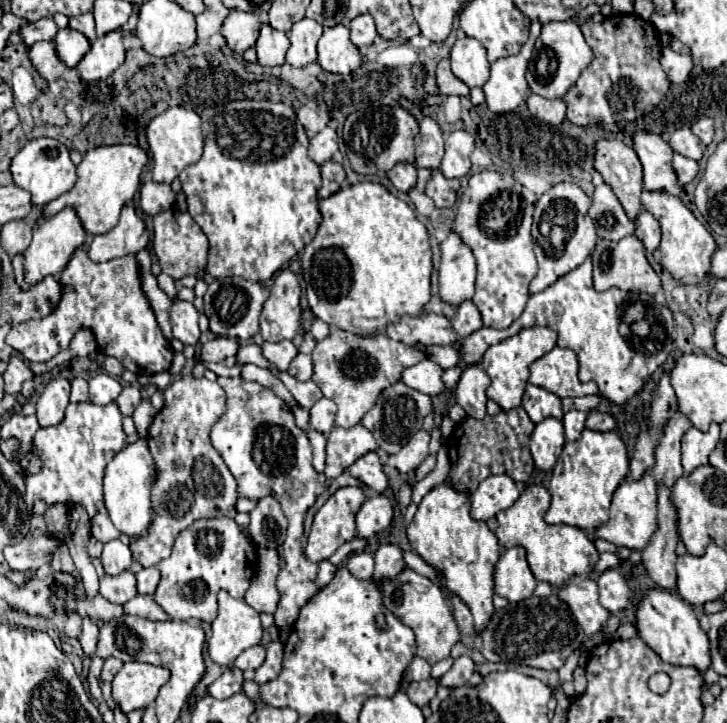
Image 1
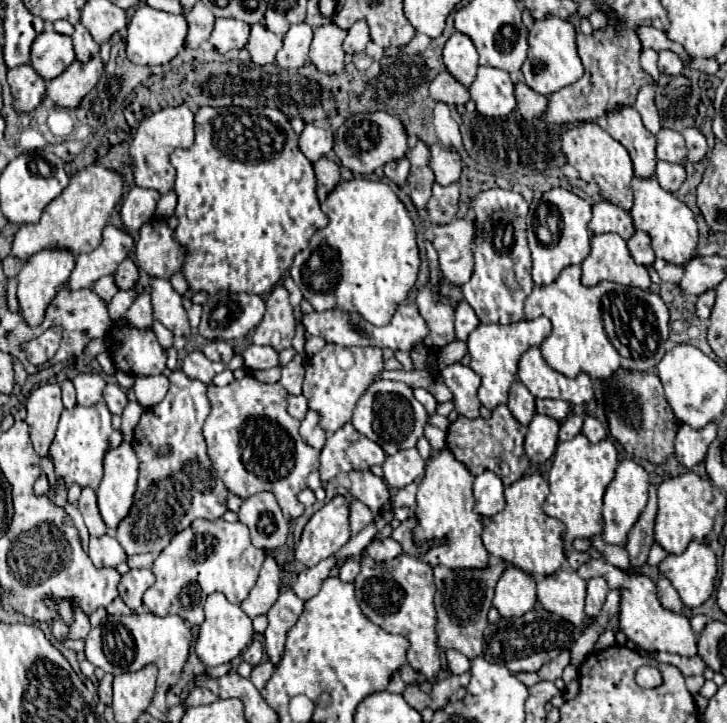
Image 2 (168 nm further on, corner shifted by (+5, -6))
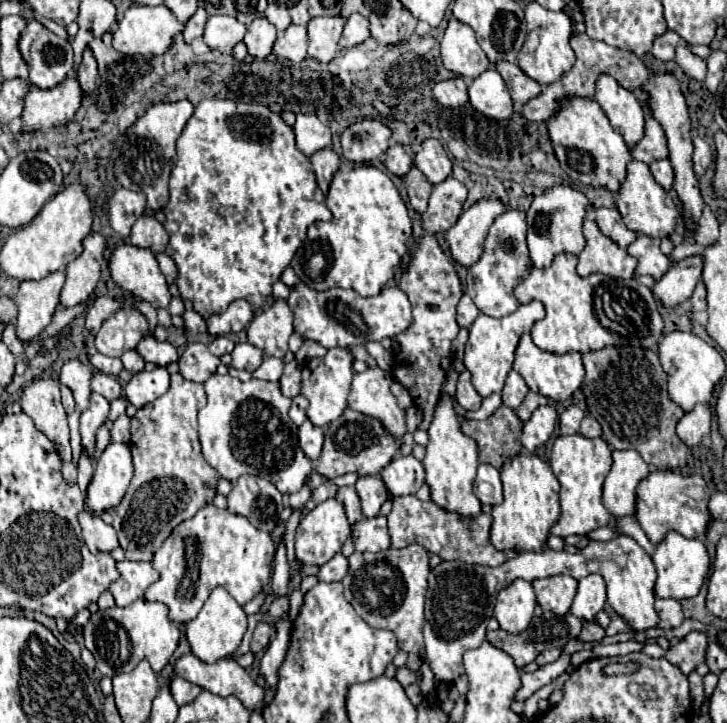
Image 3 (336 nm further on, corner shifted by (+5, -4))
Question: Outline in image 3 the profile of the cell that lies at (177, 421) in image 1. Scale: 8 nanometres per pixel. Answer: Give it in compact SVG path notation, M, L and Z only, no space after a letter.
M177 372L171 376L169 390L163 396L159 396L155 402L149 402L147 406L139 408L137 414L131 418L129 446L133 454L135 474L133 474L127 494L123 496L123 502L115 508L115 518L113 518L113 528L119 534L119 544L125 550L127 560L149 562L153 554L161 548L161 544L167 540L167 536L173 532L173 528L193 518L201 508L211 504L217 494L219 474L215 468L211 468L205 462L201 454L199 438L197 438L197 412L199 408L205 406L205 398L207 396L205 396L203 384L185 380Z

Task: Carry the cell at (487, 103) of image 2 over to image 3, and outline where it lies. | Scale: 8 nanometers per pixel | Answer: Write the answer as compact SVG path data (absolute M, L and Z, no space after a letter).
M495 68L485 70L471 82L469 102L477 112L495 120L507 120L513 112L513 100L509 96L509 90Z

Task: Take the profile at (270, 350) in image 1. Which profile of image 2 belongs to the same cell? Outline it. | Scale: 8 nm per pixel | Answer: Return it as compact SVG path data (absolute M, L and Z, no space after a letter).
M251 344L241 352L243 364L249 370L263 370L263 368L273 368L279 366L279 352L271 346L257 346Z

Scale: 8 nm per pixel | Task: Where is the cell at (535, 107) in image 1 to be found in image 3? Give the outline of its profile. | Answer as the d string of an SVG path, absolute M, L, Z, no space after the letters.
M497 62L497 72L503 76L509 92L511 92L511 98L513 102L517 104L527 104L531 98L539 96L541 94L541 86L527 78L527 74L523 74L519 70L517 64L511 64L511 62Z

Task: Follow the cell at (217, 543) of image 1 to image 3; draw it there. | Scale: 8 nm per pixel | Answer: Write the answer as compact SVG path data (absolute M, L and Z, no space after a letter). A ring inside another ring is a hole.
M211 504L199 510L195 518L181 522L163 542L163 546L155 552L151 564L161 578L145 590L145 600L167 604L171 620L175 622L193 620L215 586L223 586L243 606L267 586L271 578L273 558L275 544L269 534L255 530L255 526L247 522L247 518L239 518L229 510L219 510ZM197 558L199 558L199 584L197 584Z

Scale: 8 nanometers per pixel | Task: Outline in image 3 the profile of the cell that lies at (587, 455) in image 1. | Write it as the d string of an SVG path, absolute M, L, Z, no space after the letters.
M571 434L571 436L559 436L553 442L553 452L551 452L549 464L561 484L561 490L559 490L561 518L551 528L553 536L559 536L559 538L567 538L571 534L585 536L595 528L611 524L611 516L601 502L601 488L603 488L605 476L609 474L611 462L613 462L611 448L603 438L589 440L581 434Z

